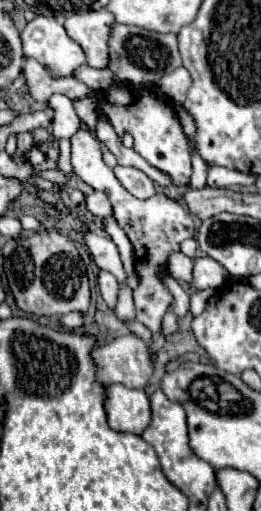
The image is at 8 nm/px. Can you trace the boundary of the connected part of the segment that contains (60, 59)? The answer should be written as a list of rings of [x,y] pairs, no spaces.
[[[34,17],[22,29],[20,39],[24,45],[24,57],[34,57],[52,77],[68,77],[76,67],[86,63],[80,45],[64,33],[64,25],[54,17]]]

